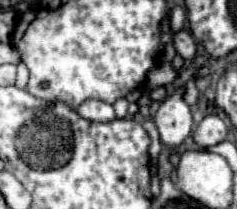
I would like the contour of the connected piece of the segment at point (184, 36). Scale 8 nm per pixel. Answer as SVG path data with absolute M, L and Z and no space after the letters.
M180 31L174 35L174 47L188 61L192 61L196 55L196 41L192 39L192 35L188 31Z

